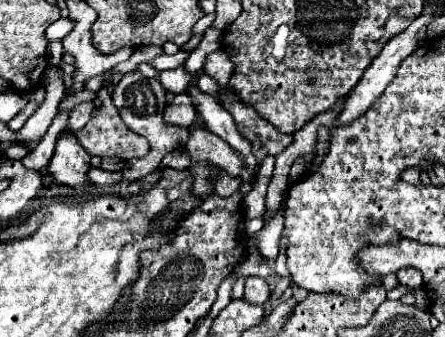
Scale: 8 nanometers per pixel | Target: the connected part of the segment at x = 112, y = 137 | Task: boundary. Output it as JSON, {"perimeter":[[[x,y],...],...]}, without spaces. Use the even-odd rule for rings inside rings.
{"perimeter":[[[108,91],[100,95],[100,103],[102,103],[102,105],[96,107],[96,111],[92,113],[92,119],[76,133],[76,139],[80,141],[80,145],[82,145],[90,155],[98,155],[98,157],[130,159],[130,157],[142,157],[142,153],[148,153],[148,149],[150,149],[148,141],[146,141],[142,135],[136,135],[134,131],[130,131],[130,129],[122,123],[122,119],[120,119],[120,115],[118,115],[118,111],[116,111],[116,107],[114,107],[114,103],[112,103]]]}

